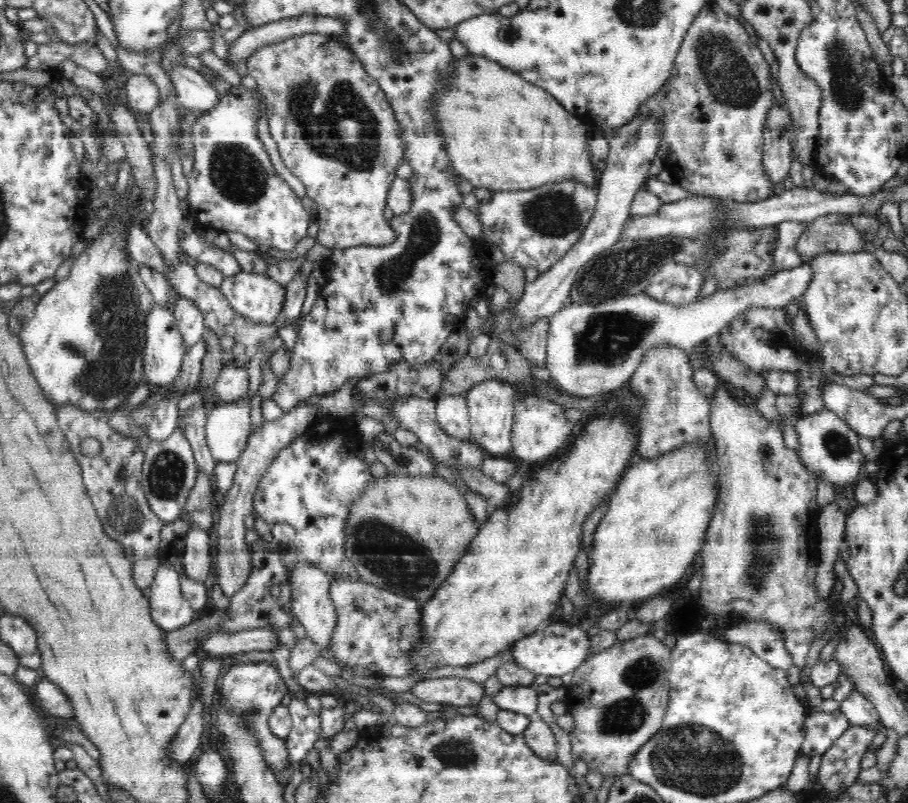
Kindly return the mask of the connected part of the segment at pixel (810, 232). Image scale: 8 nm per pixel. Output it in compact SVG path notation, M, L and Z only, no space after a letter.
M832 213L815 218L795 240L795 251L808 262L820 253L864 251L864 231L857 230L843 214Z

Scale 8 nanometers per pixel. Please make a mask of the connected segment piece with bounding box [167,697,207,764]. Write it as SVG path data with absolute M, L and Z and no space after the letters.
M196 697L186 720L168 745L167 756L172 762L188 764L200 750L200 740L206 735L204 727L204 704Z

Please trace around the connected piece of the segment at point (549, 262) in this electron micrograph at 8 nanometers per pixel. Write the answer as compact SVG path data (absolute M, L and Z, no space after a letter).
M564 180L554 184L544 184L530 190L516 192L493 192L490 200L480 200L477 207L477 218L480 219L487 246L496 257L502 261L513 262L518 266L537 268L546 272L555 262L558 262L582 236L584 229L595 211L598 192L577 180Z

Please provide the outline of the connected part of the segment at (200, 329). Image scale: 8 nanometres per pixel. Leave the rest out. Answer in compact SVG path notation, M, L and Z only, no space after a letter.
M180 295L172 308L175 318L175 324L182 337L184 343L189 346L194 346L203 334L206 333L204 315L202 311L196 307L192 299Z

